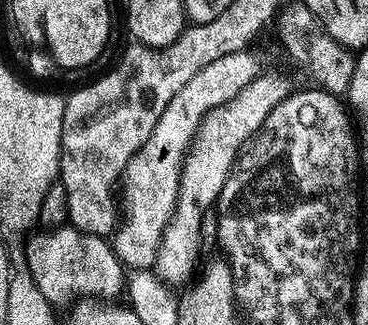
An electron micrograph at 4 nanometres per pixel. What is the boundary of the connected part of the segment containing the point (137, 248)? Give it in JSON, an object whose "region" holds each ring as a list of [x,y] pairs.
{"region":[[[252,49],[231,52],[195,72],[195,76],[175,92],[171,104],[163,108],[163,116],[159,116],[151,136],[127,164],[123,175],[123,217],[111,238],[113,251],[126,267],[142,269],[156,263],[163,232],[175,212],[181,167],[185,165],[185,156],[197,136],[197,130],[208,114],[239,96],[251,80],[262,74],[263,65],[253,53]]]}

